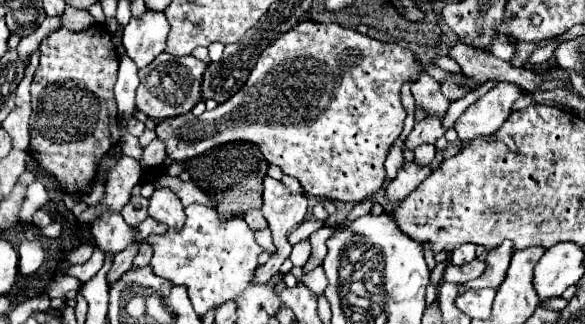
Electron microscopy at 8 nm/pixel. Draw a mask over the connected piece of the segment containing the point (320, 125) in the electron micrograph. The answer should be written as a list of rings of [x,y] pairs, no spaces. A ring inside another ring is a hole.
[[[302,21],[298,23],[294,29],[286,31],[284,35],[280,35],[274,43],[270,43],[266,47],[264,53],[260,53],[258,57],[258,63],[256,67],[252,69],[250,77],[248,77],[248,83],[238,91],[234,93],[228,101],[220,103],[214,111],[204,111],[200,117],[194,117],[192,113],[186,113],[186,115],[180,115],[180,117],[172,117],[172,119],[164,119],[158,123],[156,127],[156,135],[166,143],[166,151],[168,155],[174,159],[174,161],[186,161],[186,159],[192,159],[192,157],[198,157],[202,155],[204,151],[208,149],[214,149],[218,145],[224,145],[224,143],[230,143],[230,141],[250,141],[254,145],[260,147],[262,155],[266,157],[268,163],[272,165],[278,165],[286,175],[292,175],[296,179],[300,179],[302,187],[306,189],[306,193],[310,195],[316,195],[316,197],[326,197],[326,199],[332,199],[332,201],[344,201],[344,203],[360,203],[360,201],[366,201],[370,197],[374,197],[384,181],[386,181],[386,169],[384,169],[384,161],[386,161],[386,155],[388,155],[388,149],[390,145],[402,135],[402,129],[404,129],[404,119],[406,119],[406,111],[400,103],[400,87],[402,83],[416,73],[416,65],[414,65],[414,53],[402,45],[396,45],[396,43],[382,43],[378,39],[372,39],[368,35],[362,35],[358,33],[356,29],[346,29],[346,27],[340,27],[336,23],[316,23],[316,21]]]

